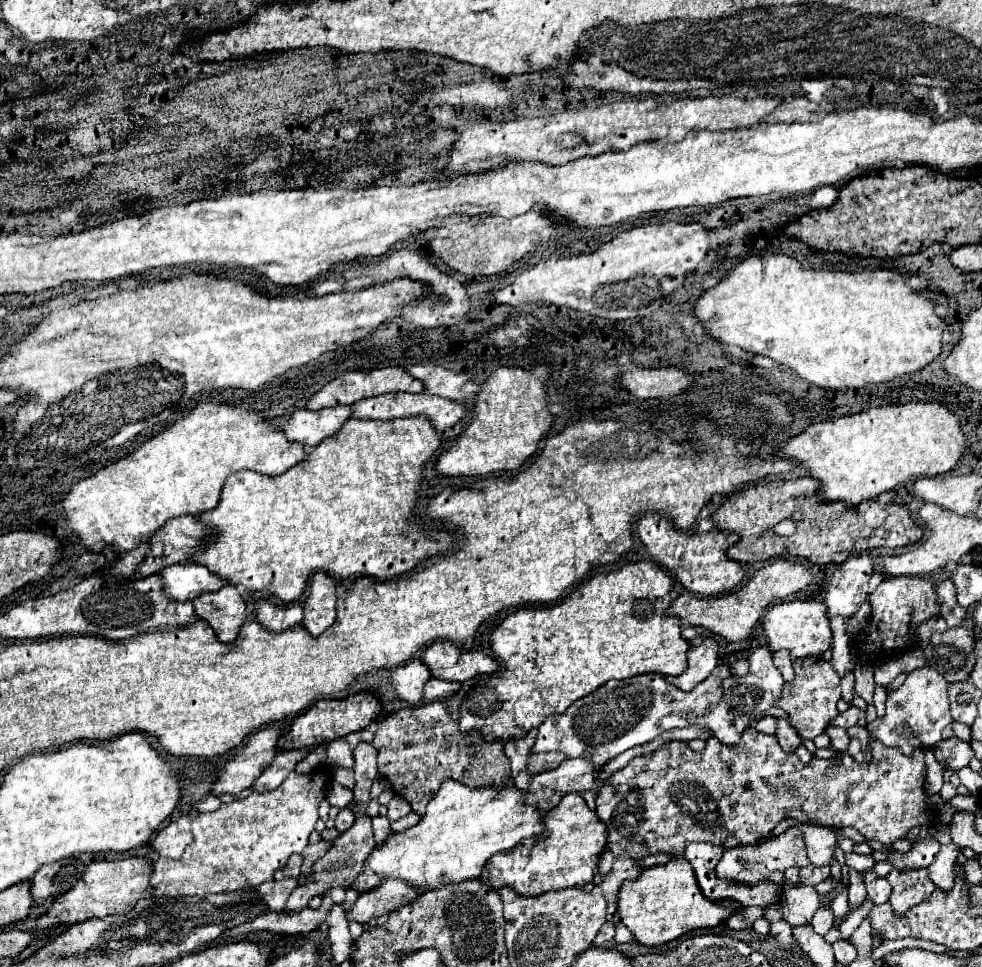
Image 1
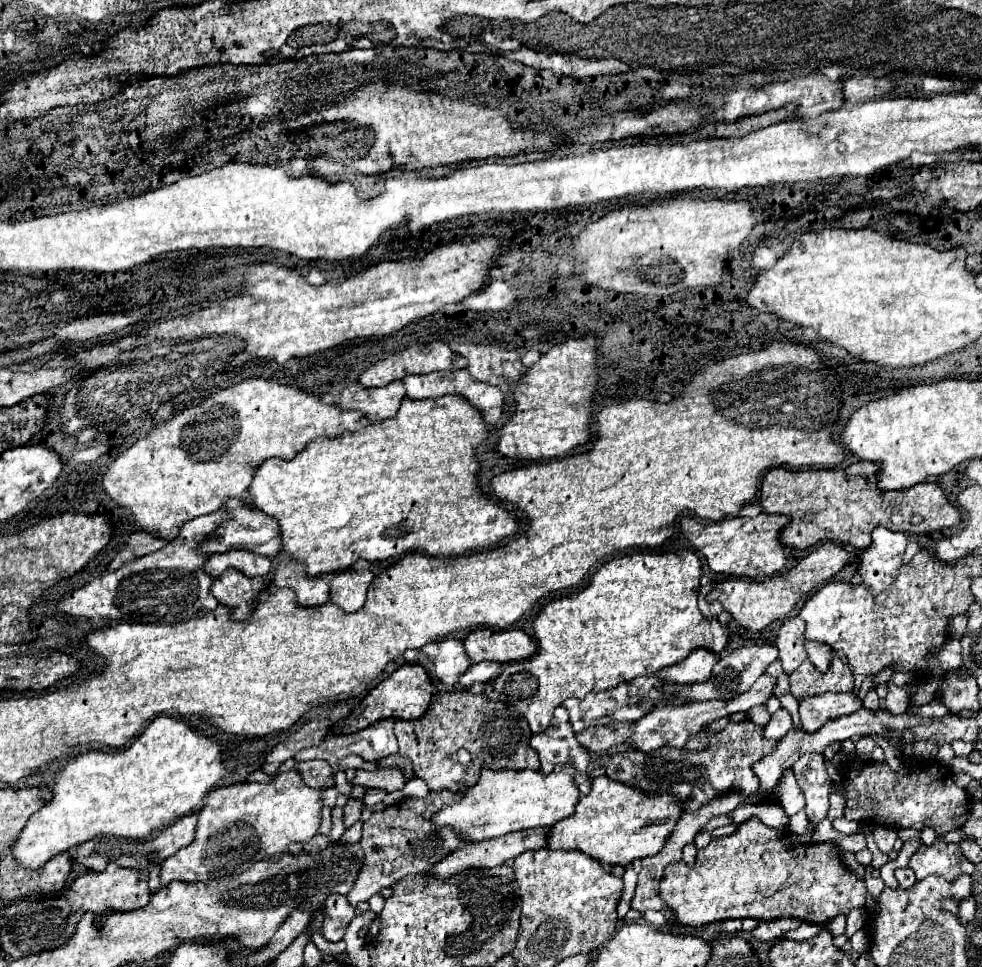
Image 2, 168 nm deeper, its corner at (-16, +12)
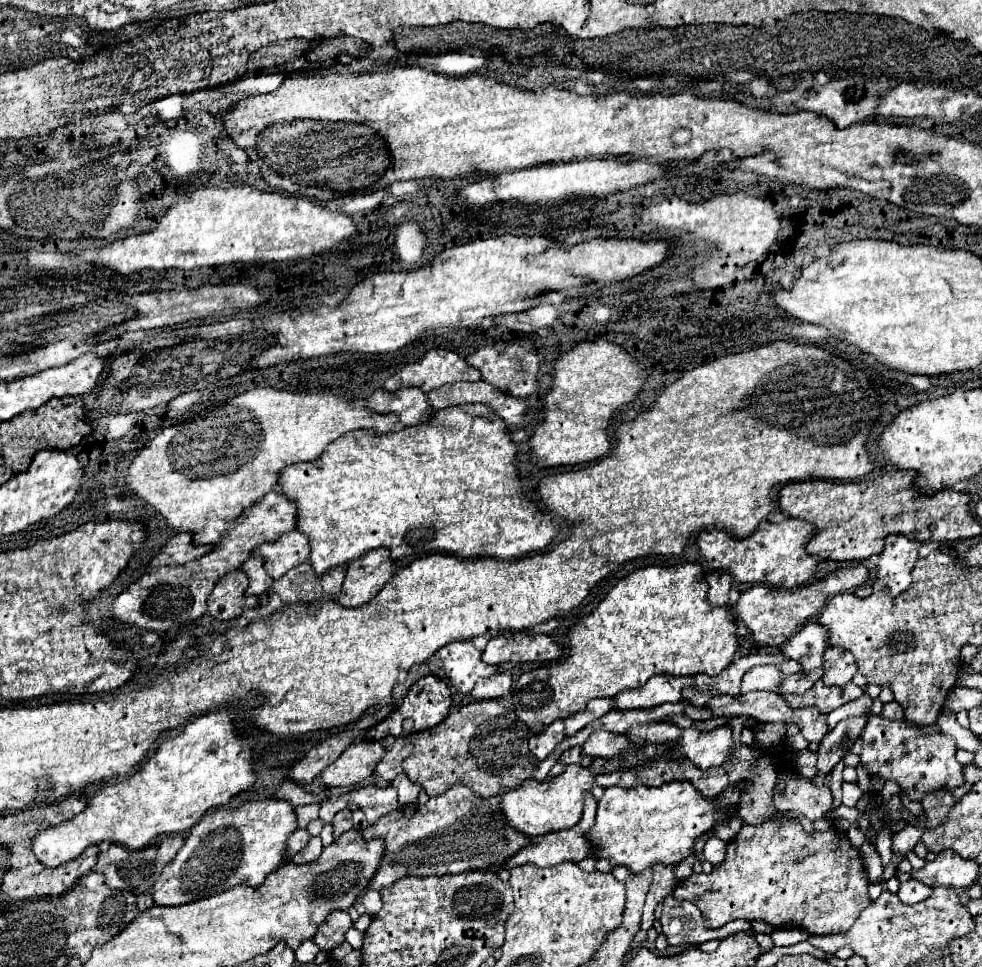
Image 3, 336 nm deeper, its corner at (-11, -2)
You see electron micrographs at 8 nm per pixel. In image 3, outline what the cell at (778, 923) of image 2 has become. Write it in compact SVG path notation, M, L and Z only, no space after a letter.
M673 895L665 897L663 913L661 913L661 927L669 941L669 945L701 945L707 939L725 939L739 931L757 935L755 929L747 921L733 921L723 925L721 929L707 929L703 927L703 919L699 909L691 901L679 901Z

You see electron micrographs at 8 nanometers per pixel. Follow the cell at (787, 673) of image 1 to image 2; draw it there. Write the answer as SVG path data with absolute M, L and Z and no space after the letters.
M808 641L806 643L806 651L808 651L808 659L824 673L830 669L832 665L832 653L834 649L830 645L824 645L820 641Z

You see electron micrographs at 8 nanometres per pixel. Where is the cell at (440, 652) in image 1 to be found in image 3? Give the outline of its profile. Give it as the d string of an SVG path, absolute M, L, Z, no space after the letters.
M503 633L489 639L487 649L481 653L481 661L487 665L503 663L543 663L561 657L563 647L549 635L523 635L515 633L511 639Z

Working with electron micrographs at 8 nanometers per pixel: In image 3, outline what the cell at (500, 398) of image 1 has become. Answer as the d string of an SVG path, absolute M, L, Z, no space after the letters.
M599 339L595 343L581 343L571 351L563 353L557 359L553 371L553 383L543 399L541 407L543 421L535 425L535 433L529 437L531 463L537 463L539 467L559 467L559 465L581 465L603 457L611 445L611 433L607 429L611 423L611 415L639 393L639 389L645 385L647 375L649 371L641 369L631 355L627 355L619 345L607 343L605 339Z

